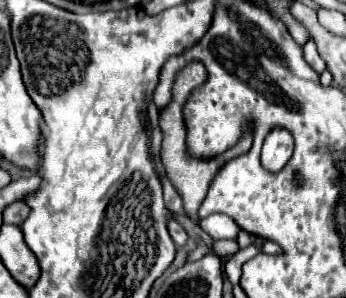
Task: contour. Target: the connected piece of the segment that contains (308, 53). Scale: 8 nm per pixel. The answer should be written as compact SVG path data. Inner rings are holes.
M310 39L303 47L304 57L306 62L316 70L316 72L322 72L326 69L324 60L320 57L314 40Z

